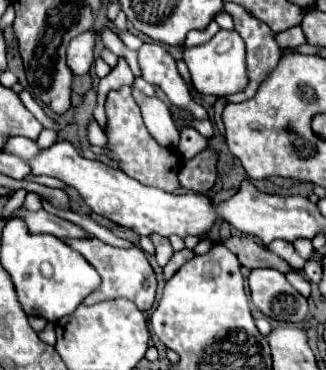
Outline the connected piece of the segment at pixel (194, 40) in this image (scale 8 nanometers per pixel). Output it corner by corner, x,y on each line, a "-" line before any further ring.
211,22
211,24
209,24
207,28
203,28
203,30
193,30
193,32
189,32
187,38
185,38
185,48
191,48
191,46
199,46
199,44
209,42
209,40
215,36
217,30
219,30
217,22

